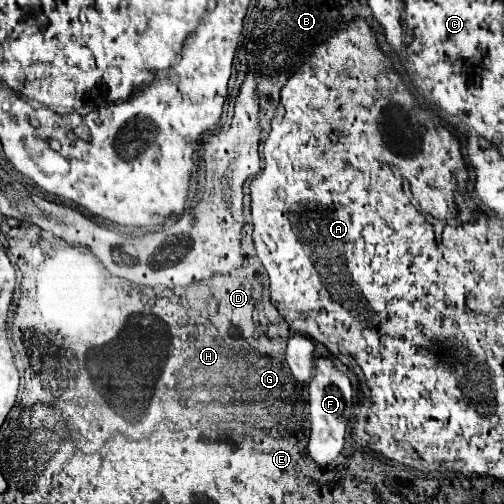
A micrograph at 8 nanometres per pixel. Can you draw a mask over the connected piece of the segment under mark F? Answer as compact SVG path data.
M316 358L314 364L314 376L308 382L310 392L310 440L308 440L308 452L312 460L318 466L332 464L342 450L346 448L346 426L352 416L354 406L354 388L350 384L350 378L336 368L336 364L330 358Z

